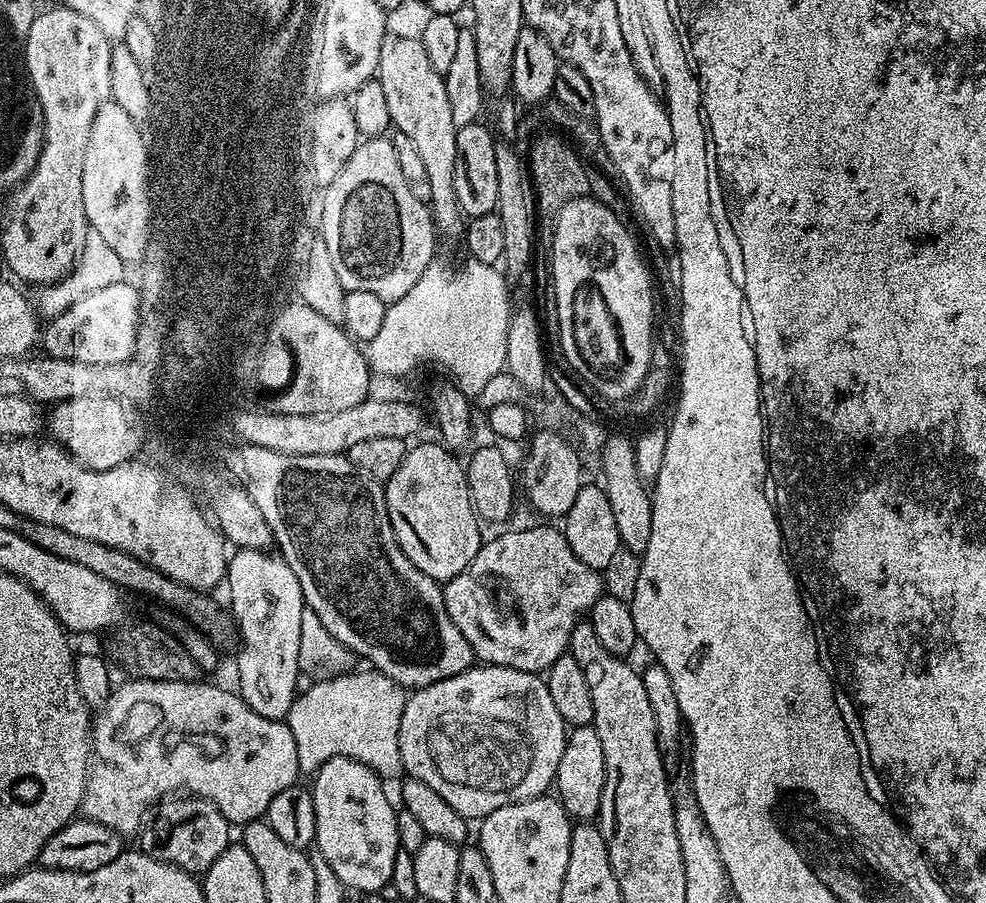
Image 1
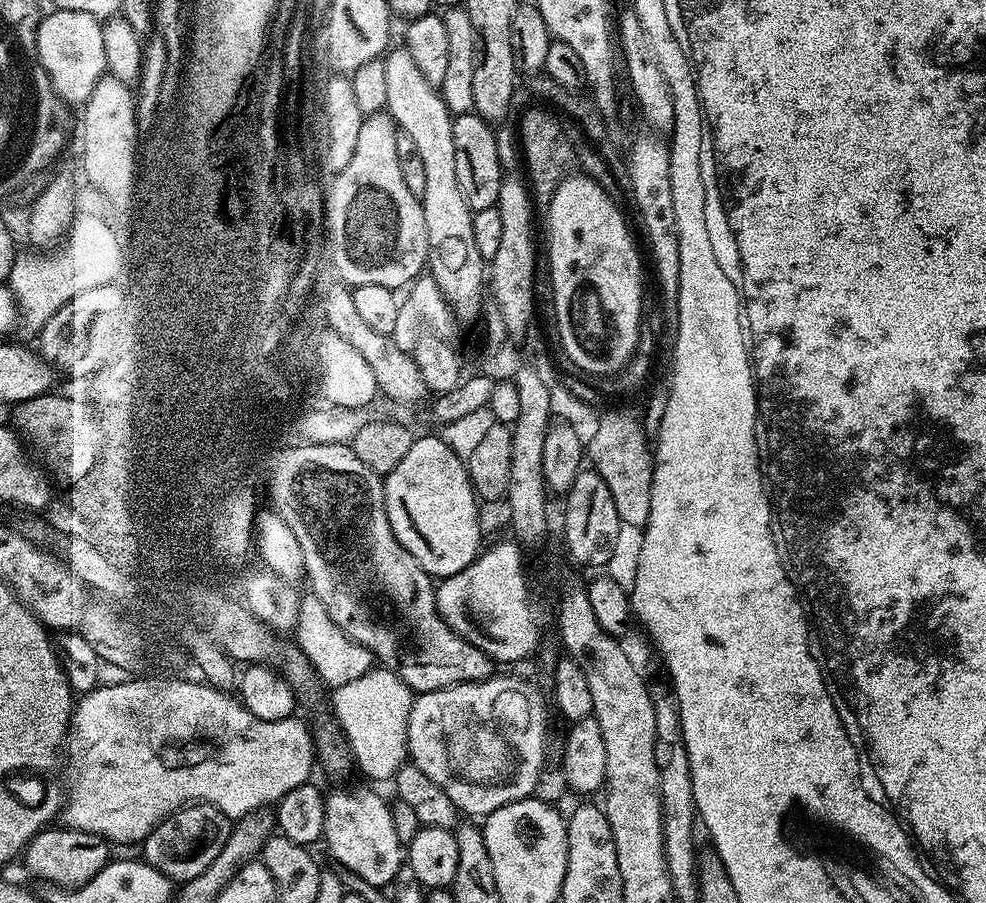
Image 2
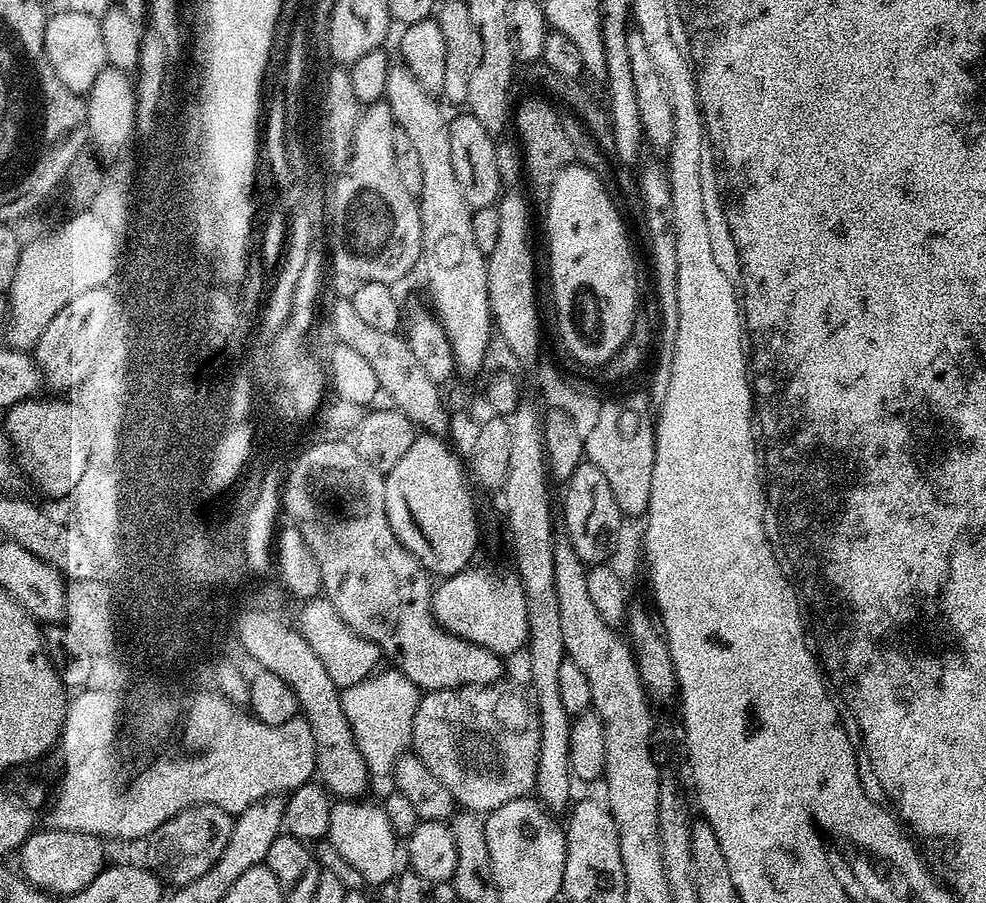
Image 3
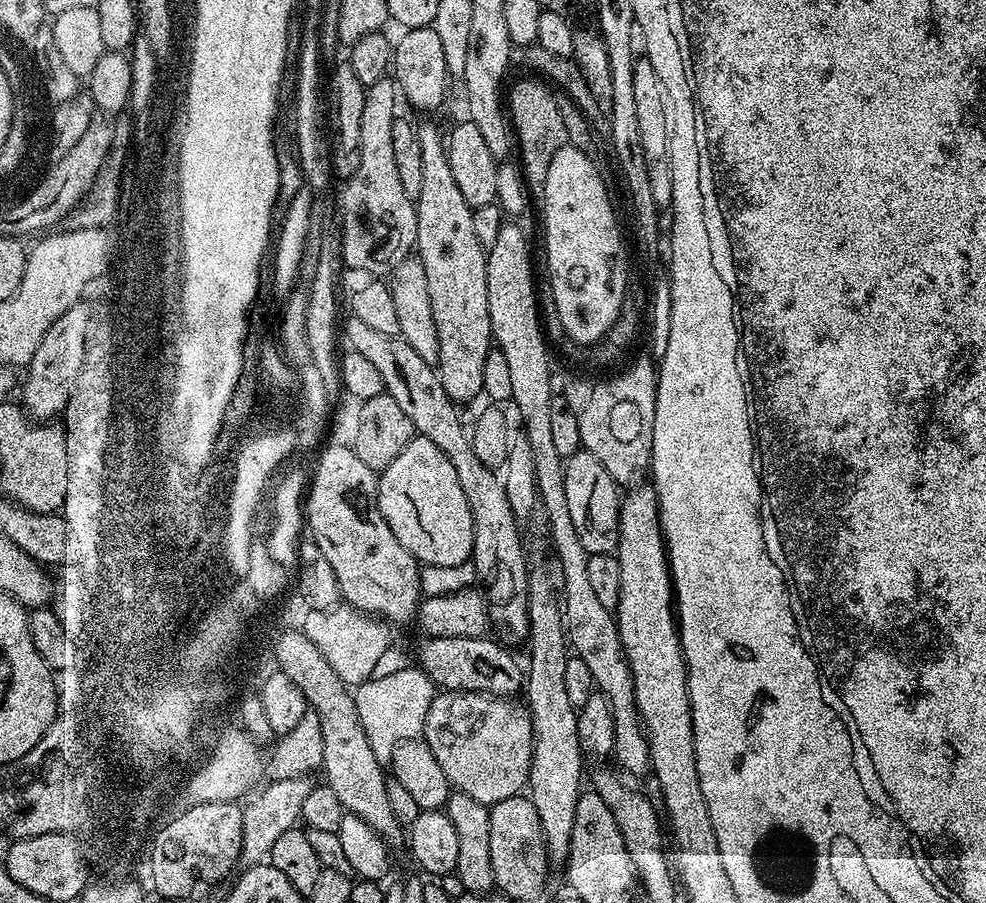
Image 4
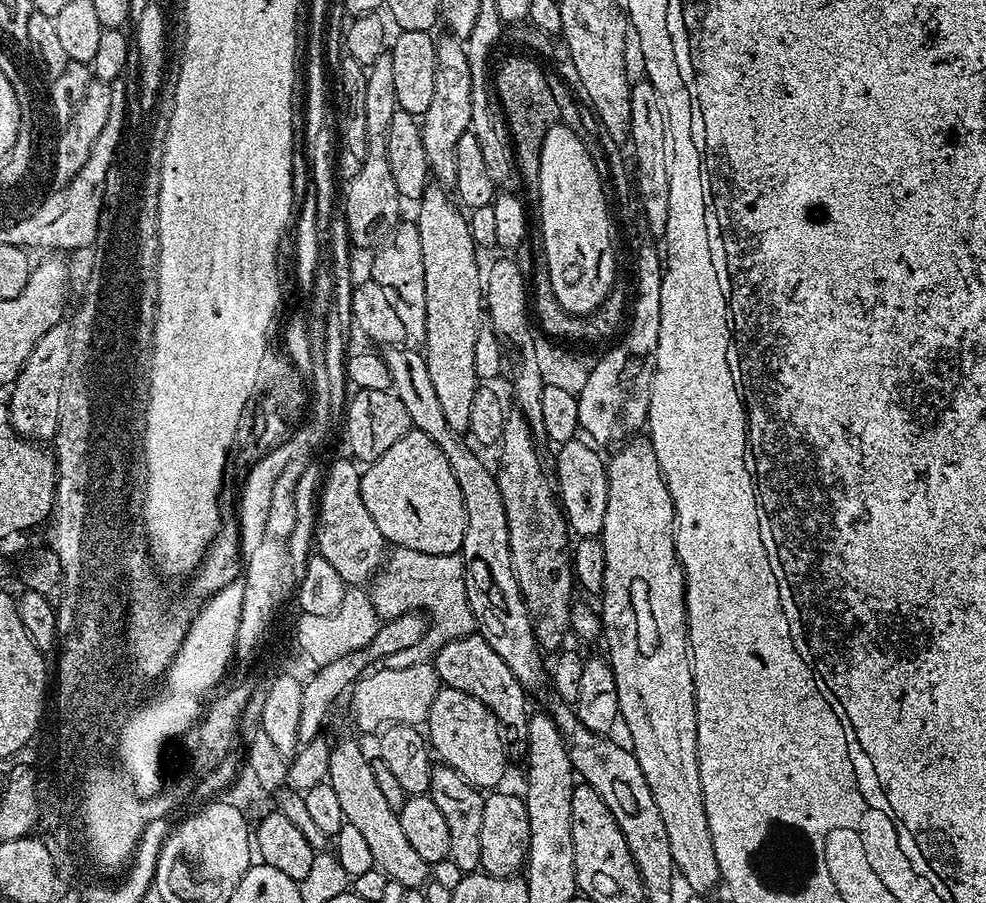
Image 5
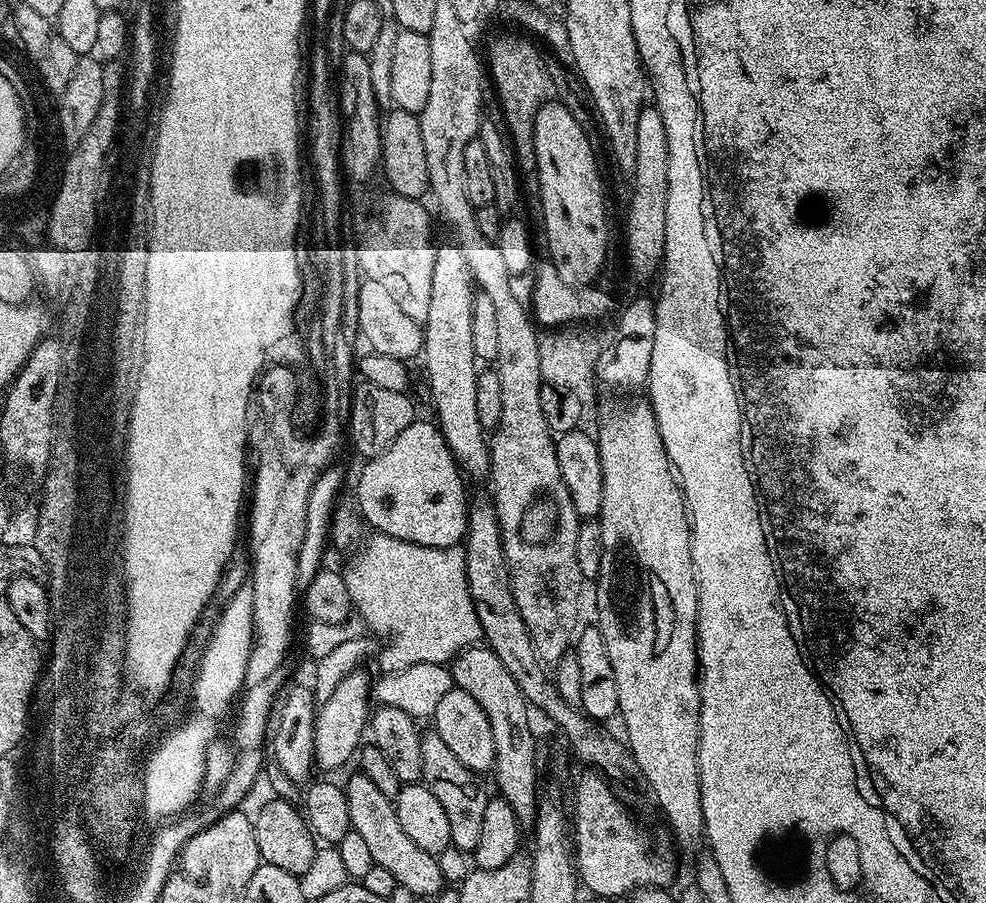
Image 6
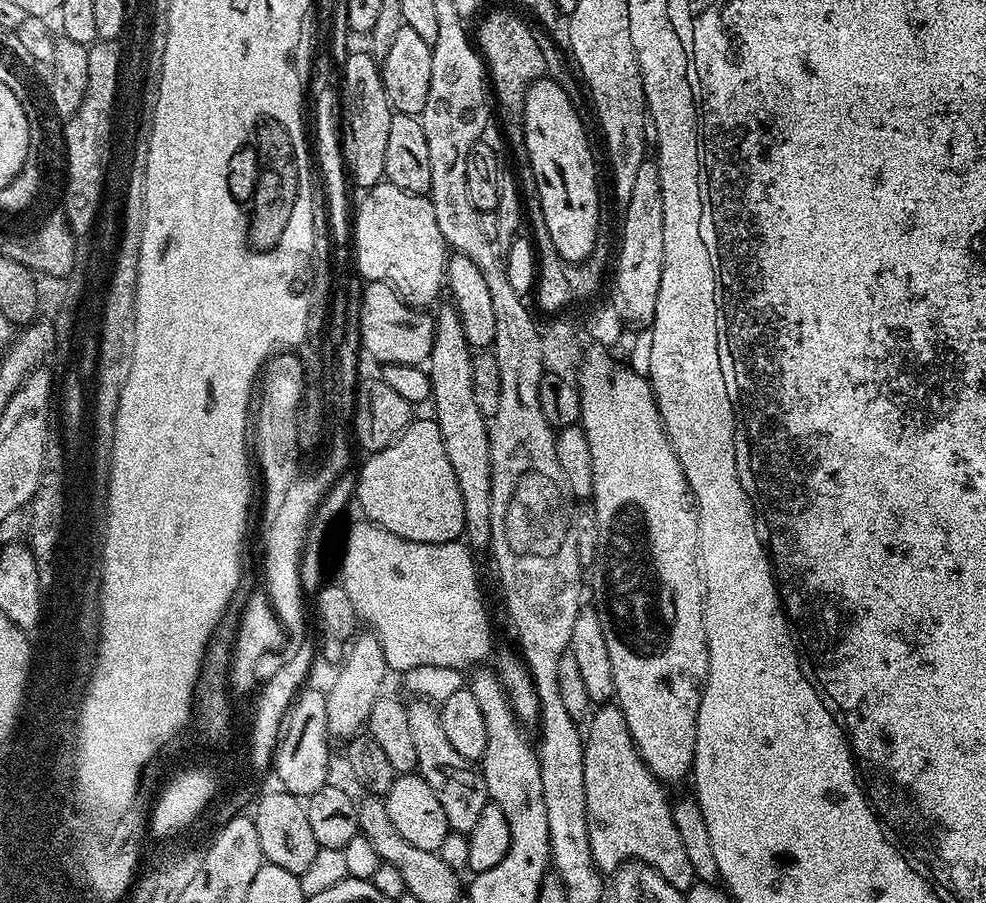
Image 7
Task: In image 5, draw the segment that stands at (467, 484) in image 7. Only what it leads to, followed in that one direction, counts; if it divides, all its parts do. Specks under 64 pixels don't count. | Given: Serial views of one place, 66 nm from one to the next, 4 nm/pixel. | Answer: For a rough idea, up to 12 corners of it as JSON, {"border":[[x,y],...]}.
{"border":[[430,186],[422,351],[455,432],[469,431],[486,292],[469,217]]}

